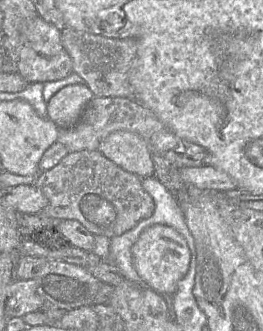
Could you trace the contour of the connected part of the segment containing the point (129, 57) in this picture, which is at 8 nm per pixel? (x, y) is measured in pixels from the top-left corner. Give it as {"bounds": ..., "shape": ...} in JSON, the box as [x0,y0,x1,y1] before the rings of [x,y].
{"bounds":[61,26,137,97],"shape":[[[64,26],[61,42],[73,64],[73,72],[85,80],[94,96],[99,97],[134,97],[129,82],[129,70],[136,58],[137,38],[118,38],[74,30]]]}

